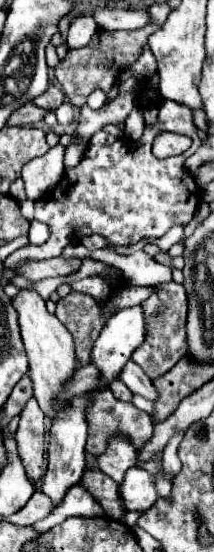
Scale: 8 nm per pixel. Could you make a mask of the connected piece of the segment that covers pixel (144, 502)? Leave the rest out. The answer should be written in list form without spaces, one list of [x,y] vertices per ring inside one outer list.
[[[142,467],[128,469],[122,483],[118,485],[118,491],[120,503],[126,511],[146,511],[158,499],[152,475]]]

